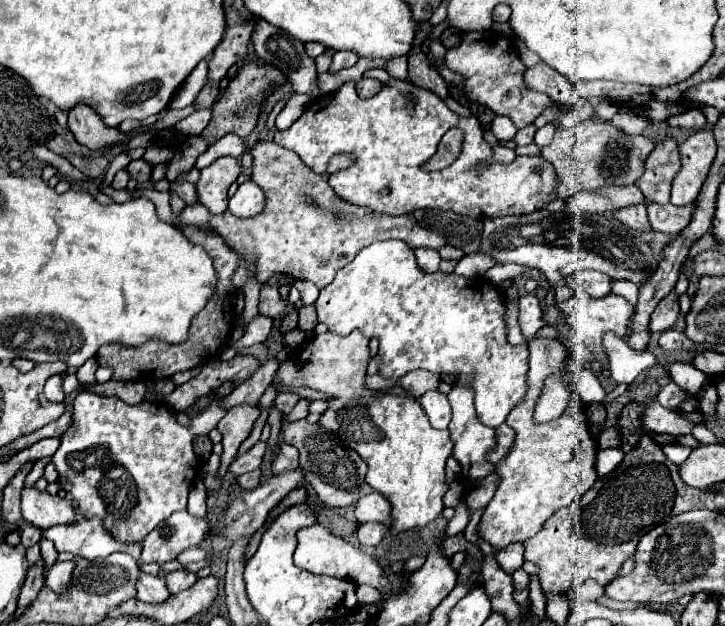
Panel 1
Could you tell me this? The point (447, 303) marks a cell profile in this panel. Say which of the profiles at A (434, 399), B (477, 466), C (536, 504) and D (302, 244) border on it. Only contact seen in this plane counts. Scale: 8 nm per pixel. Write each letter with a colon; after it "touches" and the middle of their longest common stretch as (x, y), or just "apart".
A: apart
B: touches (474, 405)
C: touches (526, 383)
D: touches (361, 250)

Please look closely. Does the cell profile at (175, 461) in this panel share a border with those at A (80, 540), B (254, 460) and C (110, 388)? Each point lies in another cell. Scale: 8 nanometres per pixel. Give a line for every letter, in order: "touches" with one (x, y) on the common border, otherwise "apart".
A: touches (106, 528)
B: apart
C: touches (113, 395)

